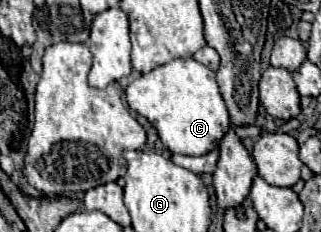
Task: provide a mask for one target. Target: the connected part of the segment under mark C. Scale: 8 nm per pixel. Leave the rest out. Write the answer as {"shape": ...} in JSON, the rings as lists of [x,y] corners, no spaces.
{"shape":[[[193,58],[173,60],[149,74],[141,74],[127,86],[125,98],[131,110],[145,116],[157,128],[161,142],[171,154],[203,156],[219,146],[231,124],[215,72]]]}

